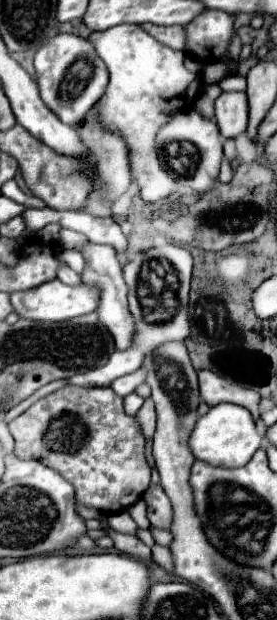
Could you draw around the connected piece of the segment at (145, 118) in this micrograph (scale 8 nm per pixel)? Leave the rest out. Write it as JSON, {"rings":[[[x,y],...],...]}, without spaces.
{"rings":[[[117,25],[113,29],[97,31],[89,35],[89,41],[93,41],[97,55],[109,69],[109,85],[97,101],[103,125],[125,137],[131,149],[131,167],[141,189],[141,197],[149,203],[159,201],[173,191],[175,181],[161,169],[155,147],[157,129],[173,113],[185,111],[193,105],[201,89],[201,79],[185,69],[183,51],[175,51],[157,41],[139,25]]]}

